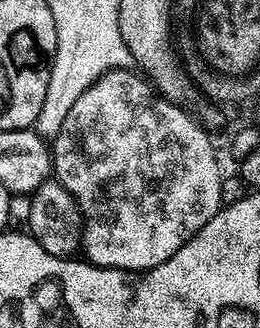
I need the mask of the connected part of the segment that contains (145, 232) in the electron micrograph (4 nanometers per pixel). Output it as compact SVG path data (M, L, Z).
M129 68L108 70L87 88L87 92L83 92L83 96L79 96L79 100L75 100L71 112L67 112L67 116L63 120L63 128L59 128L59 132L52 139L51 170L56 181L61 182L63 188L67 188L67 192L71 192L71 196L81 210L83 223L81 244L84 257L94 266L140 272L163 264L163 260L171 260L171 256L175 256L175 252L179 252L179 248L183 248L183 244L187 244L187 240L191 240L191 236L195 236L199 232L199 228L203 228L203 224L207 224L207 220L211 220L211 216L215 216L221 211L223 171L221 171L220 164L217 163L217 150L213 147L212 140L209 139L210 131L196 117L192 118L188 114L190 112L188 109L169 102L140 73L132 74L133 72Z

